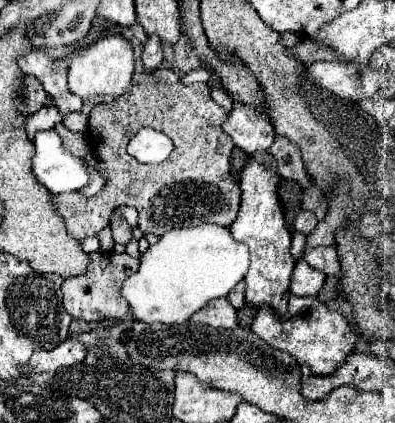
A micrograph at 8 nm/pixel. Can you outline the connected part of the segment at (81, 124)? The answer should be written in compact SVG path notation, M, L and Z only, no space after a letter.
M71 112L63 118L63 124L73 132L87 132L87 116L83 116L81 112Z

